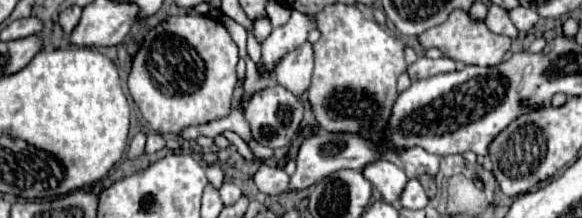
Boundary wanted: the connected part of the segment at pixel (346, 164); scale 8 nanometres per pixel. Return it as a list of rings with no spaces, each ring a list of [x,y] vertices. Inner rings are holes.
[[[320,132],[318,136],[312,136],[308,140],[302,142],[298,156],[296,156],[296,172],[290,178],[290,186],[292,190],[300,190],[300,188],[308,188],[316,182],[320,182],[322,178],[326,178],[328,174],[334,174],[336,170],[362,170],[368,162],[374,162],[374,146],[360,138],[358,134],[328,134],[328,132]]]

